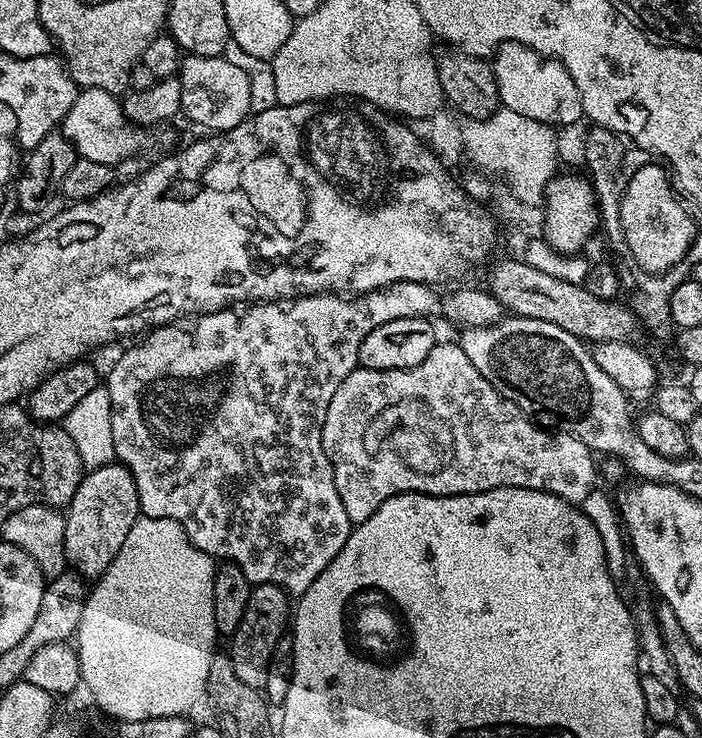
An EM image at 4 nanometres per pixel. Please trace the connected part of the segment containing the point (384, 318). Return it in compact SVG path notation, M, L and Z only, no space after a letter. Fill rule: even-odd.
M400 282L355 298L345 298L340 294L321 294L301 296L291 302L256 302L243 309L244 316L239 316L236 313L239 311L236 310L211 312L208 316L199 317L189 332L184 328L176 328L180 326L165 326L151 331L145 337L146 342L132 347L121 360L115 362L106 381L110 394L116 460L126 465L134 478L134 486L138 486L141 513L150 518L176 520L184 527L190 542L198 546L198 550L208 553L217 561L238 565L253 586L273 584L289 594L304 592L312 585L314 578L318 578L318 574L322 574L322 570L330 566L338 550L346 546L346 538L354 527L334 486L332 463L326 458L322 442L322 426L326 422L326 410L330 410L330 398L334 398L334 390L338 390L338 386L342 386L345 378L360 364L360 347L366 334L370 334L370 330L378 326L386 326L386 322L394 322L394 318L436 318L439 312L456 324L464 324L460 326L468 330L484 330L501 319L500 304L483 287L460 288L444 301L440 301L436 292L439 291L435 287L426 284Z

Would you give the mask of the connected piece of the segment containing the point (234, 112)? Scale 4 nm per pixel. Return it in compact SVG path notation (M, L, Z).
M188 56L182 72L182 102L180 111L196 124L219 134L234 130L250 113L250 80L245 70L234 66L223 56Z

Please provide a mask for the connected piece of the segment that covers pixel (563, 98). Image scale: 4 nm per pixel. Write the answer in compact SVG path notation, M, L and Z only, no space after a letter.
M511 40L498 45L490 63L498 82L501 105L514 110L514 114L523 114L526 118L534 118L534 122L553 126L576 124L582 120L584 107L578 86L574 86L574 78L570 78L560 61Z

